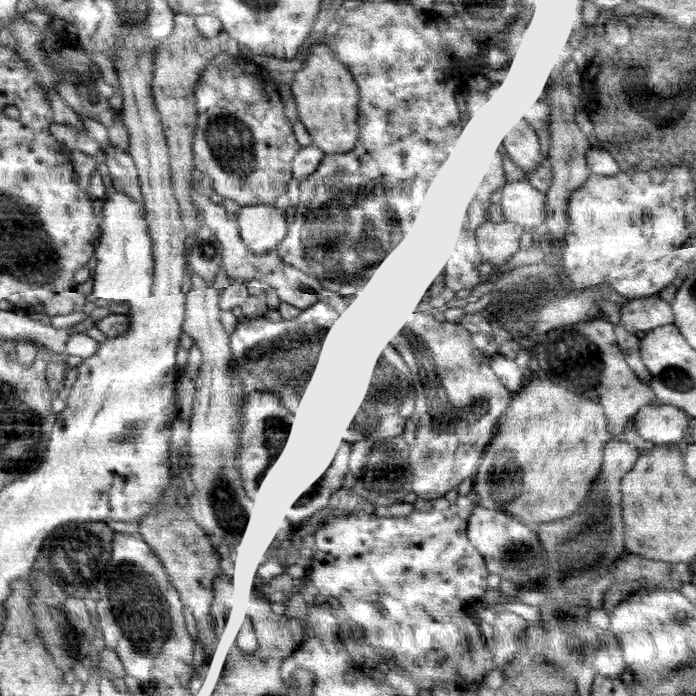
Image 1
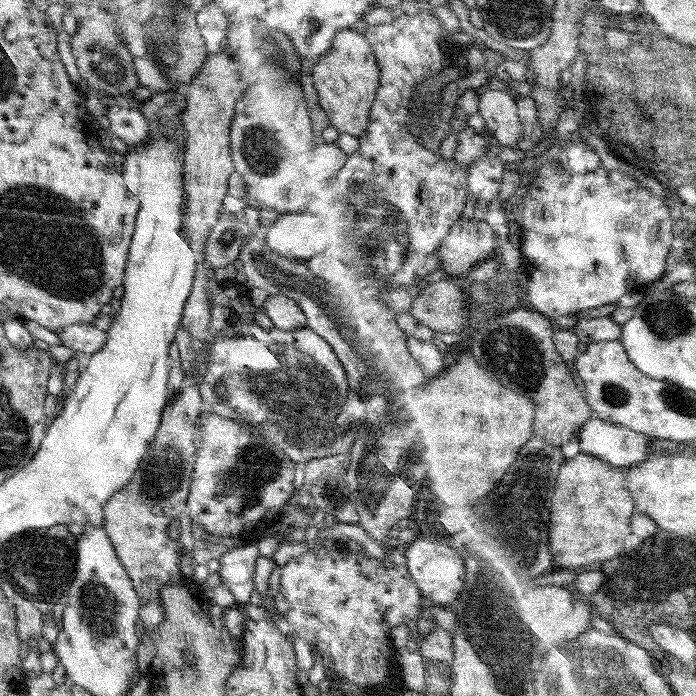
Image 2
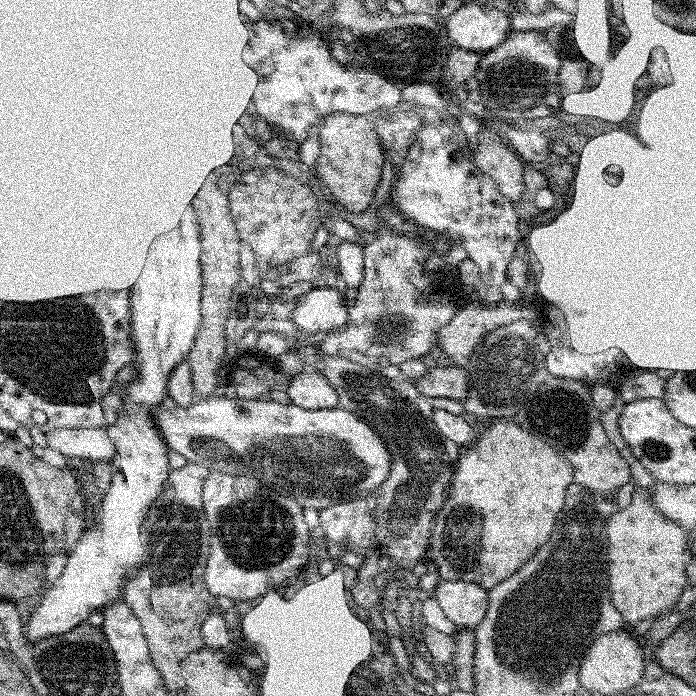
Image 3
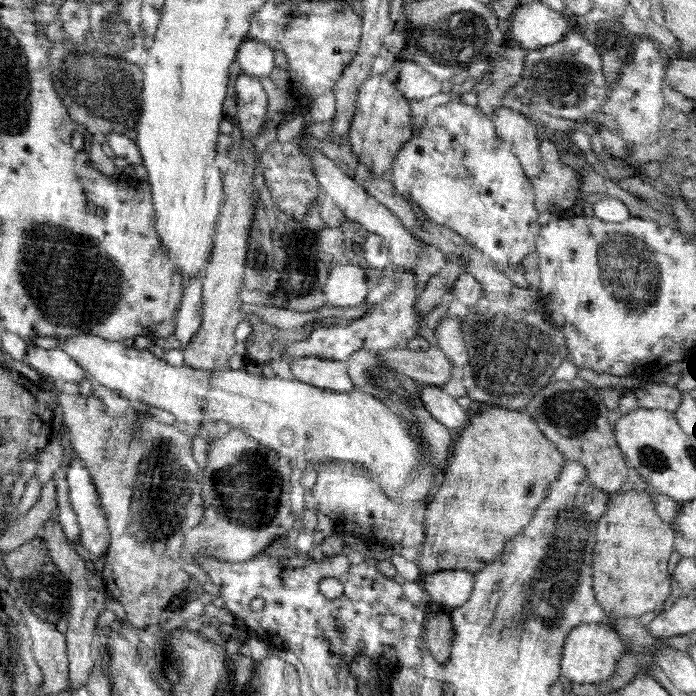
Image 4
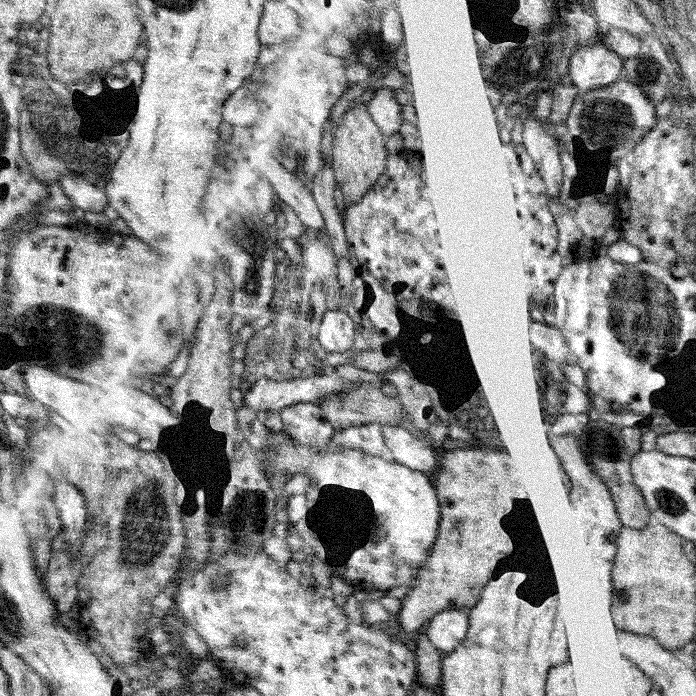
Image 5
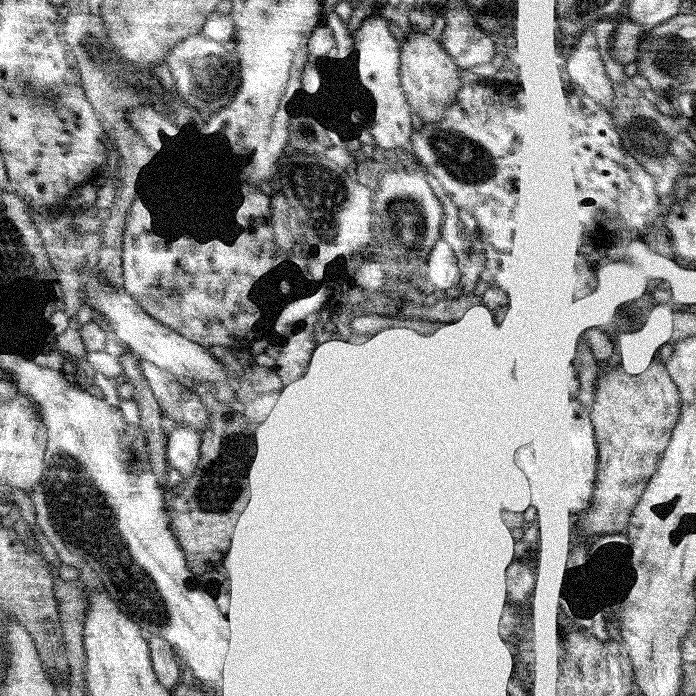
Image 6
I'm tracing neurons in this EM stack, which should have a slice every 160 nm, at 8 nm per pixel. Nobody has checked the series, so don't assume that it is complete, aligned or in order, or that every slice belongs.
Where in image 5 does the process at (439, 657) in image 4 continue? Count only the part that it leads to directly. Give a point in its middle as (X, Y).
(428, 659)

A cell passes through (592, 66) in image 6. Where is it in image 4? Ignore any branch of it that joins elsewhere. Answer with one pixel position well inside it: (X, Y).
(515, 128)

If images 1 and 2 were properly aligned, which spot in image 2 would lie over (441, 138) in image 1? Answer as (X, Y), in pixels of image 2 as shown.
(460, 144)

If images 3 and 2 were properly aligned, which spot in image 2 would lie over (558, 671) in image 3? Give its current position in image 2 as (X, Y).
(525, 644)

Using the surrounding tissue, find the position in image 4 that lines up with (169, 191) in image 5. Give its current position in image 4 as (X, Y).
(185, 136)

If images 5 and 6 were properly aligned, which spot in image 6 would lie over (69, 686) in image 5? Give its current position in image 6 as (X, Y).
(202, 649)

